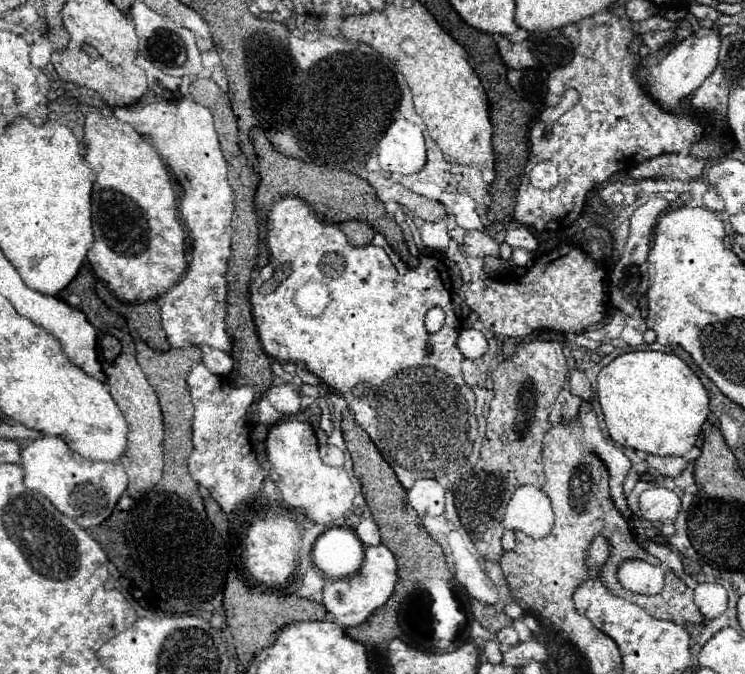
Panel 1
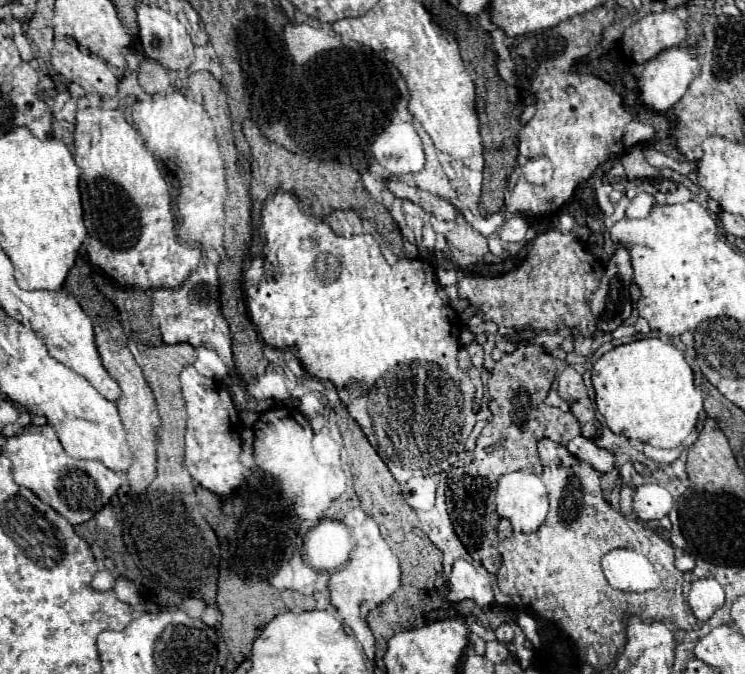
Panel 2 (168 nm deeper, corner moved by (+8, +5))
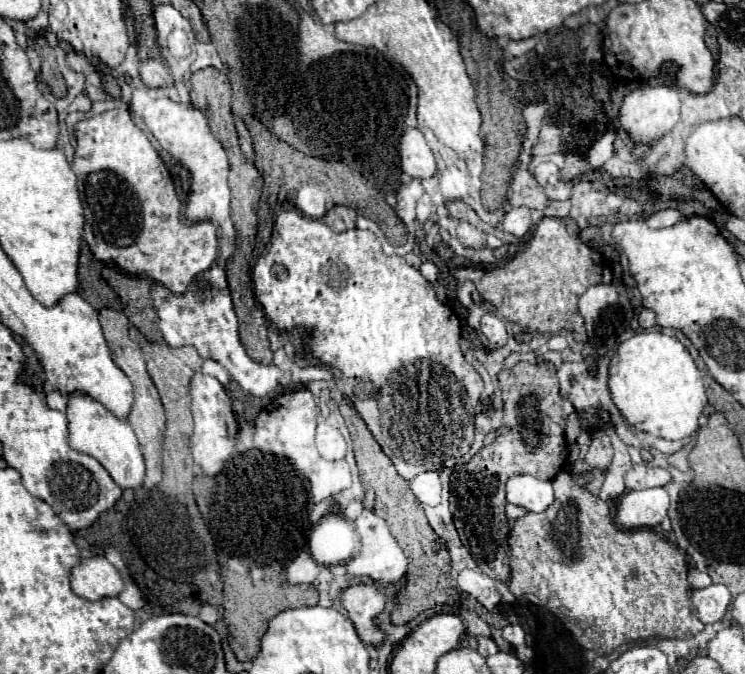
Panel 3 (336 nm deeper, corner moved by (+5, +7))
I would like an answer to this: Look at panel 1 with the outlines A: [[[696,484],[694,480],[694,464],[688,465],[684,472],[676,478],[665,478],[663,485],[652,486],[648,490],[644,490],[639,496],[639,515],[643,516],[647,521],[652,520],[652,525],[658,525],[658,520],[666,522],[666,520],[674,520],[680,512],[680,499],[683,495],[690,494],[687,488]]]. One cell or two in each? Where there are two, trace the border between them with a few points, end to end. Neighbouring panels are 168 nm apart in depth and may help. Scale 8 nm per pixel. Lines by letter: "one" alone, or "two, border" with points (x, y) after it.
A: two, border (659, 487), (667, 487), (679, 497), (682, 497)

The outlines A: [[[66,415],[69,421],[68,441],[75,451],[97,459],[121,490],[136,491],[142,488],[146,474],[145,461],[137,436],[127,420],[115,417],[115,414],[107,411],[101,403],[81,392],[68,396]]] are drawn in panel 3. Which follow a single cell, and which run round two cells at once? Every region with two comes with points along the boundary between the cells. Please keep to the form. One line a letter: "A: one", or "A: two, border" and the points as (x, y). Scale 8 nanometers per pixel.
A: one

